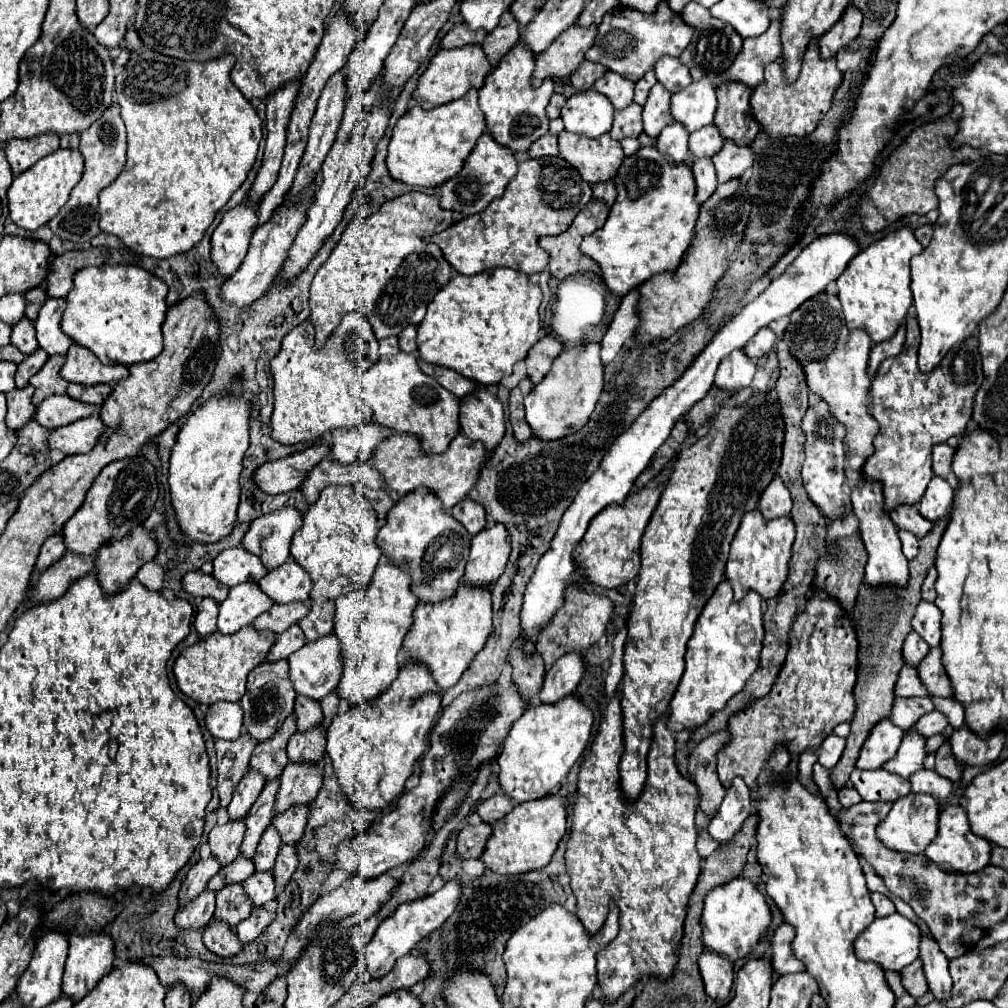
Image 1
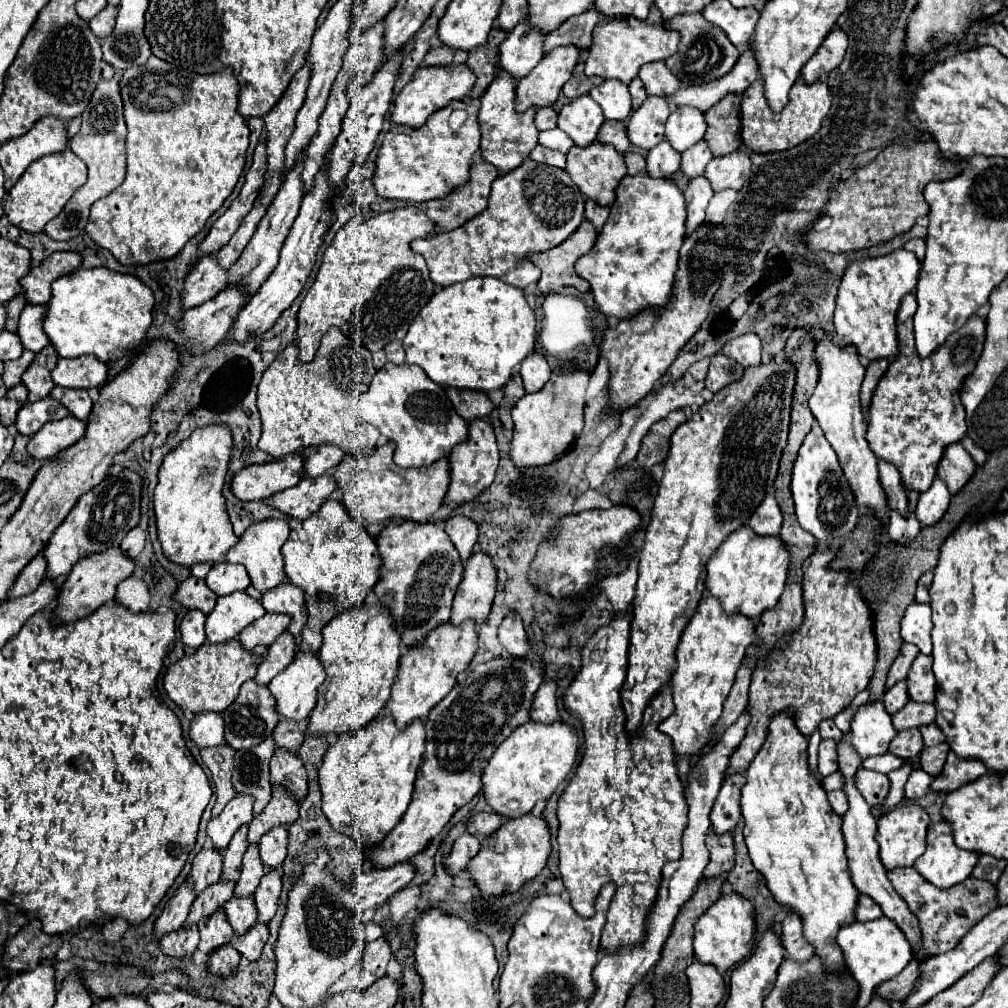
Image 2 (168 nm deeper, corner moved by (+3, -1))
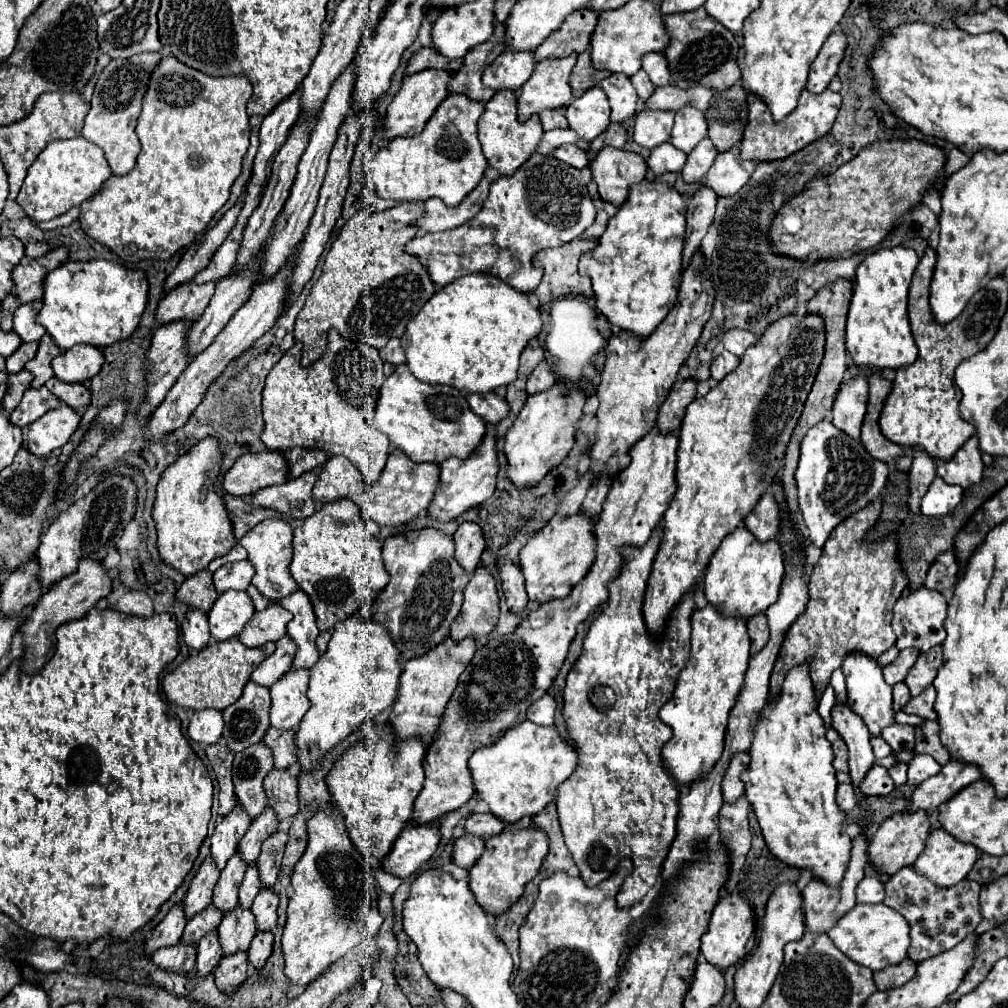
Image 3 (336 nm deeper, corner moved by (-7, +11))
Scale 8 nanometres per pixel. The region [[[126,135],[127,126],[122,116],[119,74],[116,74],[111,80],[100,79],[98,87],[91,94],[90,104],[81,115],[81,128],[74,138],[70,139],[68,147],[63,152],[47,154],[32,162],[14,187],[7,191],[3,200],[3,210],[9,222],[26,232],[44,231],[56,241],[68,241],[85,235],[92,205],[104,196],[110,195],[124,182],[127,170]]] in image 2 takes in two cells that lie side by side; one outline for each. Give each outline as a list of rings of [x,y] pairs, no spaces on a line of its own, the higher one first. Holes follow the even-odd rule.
[[[116,74],[111,80],[100,79],[98,87],[91,94],[90,104],[81,115],[79,132],[68,142],[70,150],[87,166],[87,182],[74,192],[62,211],[46,224],[44,233],[47,236],[56,241],[68,241],[86,234],[86,223],[92,205],[104,196],[110,195],[124,182],[127,170],[126,135],[127,126],[122,116],[119,74]]]
[[[69,147],[63,152],[35,160],[10,188],[3,200],[3,210],[9,222],[26,232],[42,232],[46,224],[66,206],[74,192],[87,182],[87,166]]]

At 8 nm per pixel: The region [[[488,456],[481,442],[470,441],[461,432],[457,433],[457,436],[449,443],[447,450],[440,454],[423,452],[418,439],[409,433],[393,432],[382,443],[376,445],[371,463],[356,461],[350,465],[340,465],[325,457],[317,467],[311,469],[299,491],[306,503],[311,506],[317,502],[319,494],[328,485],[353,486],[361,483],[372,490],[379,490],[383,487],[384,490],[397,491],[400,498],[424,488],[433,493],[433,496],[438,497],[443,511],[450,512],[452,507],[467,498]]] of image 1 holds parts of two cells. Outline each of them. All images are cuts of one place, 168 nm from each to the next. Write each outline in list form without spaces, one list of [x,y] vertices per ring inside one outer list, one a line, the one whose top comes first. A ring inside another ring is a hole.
[[[393,432],[382,443],[376,445],[371,467],[374,472],[380,473],[384,490],[397,491],[399,497],[403,498],[417,489],[424,488],[438,497],[443,511],[450,512],[452,507],[467,498],[488,456],[481,442],[470,441],[461,432],[449,443],[447,450],[440,454],[423,452],[418,439],[409,433]]]
[[[325,457],[317,467],[311,469],[299,491],[311,506],[328,485],[353,486],[357,483],[372,490],[383,487],[382,477],[380,473],[374,472],[371,463],[356,461],[350,465],[340,465]]]

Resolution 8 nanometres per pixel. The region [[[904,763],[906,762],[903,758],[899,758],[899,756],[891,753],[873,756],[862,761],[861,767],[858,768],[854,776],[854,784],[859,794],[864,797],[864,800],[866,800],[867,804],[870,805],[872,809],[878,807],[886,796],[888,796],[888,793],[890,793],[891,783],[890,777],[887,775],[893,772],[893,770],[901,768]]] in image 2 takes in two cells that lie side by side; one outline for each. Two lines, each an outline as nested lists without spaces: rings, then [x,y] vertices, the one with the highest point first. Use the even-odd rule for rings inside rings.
[[[887,753],[880,756],[873,756],[862,761],[861,767],[866,770],[873,770],[882,774],[890,774],[893,770],[901,768],[906,763],[903,758],[899,758],[895,754]]]
[[[864,767],[858,768],[854,776],[855,788],[864,797],[867,804],[874,809],[890,793],[890,777],[873,770],[866,770]]]

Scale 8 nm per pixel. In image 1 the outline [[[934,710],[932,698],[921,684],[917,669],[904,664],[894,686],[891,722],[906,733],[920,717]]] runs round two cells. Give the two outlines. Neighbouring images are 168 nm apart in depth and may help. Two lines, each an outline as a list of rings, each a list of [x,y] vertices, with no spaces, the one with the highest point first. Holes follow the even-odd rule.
[[[904,664],[894,686],[894,698],[912,698],[928,696],[927,688],[921,684],[917,669]]]
[[[930,696],[912,698],[894,698],[891,722],[904,733],[910,730],[914,722],[925,714],[934,712],[935,707]]]

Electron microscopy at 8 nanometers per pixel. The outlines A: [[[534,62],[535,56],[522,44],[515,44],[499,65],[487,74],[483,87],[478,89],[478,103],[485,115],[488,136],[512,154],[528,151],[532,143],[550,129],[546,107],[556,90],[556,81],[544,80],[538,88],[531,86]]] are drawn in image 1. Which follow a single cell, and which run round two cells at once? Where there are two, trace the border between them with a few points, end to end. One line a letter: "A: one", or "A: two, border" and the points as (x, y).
A: one

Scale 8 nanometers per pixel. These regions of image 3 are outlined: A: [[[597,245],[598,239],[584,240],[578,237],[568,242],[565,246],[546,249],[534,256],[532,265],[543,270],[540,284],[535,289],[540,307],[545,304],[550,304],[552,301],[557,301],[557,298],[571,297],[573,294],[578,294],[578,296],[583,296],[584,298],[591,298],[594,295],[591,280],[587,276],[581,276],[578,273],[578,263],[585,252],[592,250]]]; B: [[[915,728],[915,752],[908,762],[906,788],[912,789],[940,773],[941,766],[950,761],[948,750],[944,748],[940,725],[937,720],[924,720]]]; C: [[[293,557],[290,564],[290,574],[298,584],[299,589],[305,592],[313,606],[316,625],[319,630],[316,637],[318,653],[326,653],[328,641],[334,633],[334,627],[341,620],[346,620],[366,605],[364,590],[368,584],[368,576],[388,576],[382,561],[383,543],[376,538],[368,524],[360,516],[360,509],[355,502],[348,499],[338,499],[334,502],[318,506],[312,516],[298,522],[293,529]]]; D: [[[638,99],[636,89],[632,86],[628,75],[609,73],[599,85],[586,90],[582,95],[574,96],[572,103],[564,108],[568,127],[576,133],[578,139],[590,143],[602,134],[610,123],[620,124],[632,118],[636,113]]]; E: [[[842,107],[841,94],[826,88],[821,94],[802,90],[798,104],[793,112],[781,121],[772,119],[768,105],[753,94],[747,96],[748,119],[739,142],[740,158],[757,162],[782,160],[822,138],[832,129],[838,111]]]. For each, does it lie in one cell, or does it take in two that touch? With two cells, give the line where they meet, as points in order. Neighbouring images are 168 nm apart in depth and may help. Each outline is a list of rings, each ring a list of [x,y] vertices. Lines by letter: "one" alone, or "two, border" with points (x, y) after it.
A: one
B: two, border (915, 754), (927, 753), (940, 767)
C: one
D: two, border (598, 86), (607, 97), (611, 122)
E: one

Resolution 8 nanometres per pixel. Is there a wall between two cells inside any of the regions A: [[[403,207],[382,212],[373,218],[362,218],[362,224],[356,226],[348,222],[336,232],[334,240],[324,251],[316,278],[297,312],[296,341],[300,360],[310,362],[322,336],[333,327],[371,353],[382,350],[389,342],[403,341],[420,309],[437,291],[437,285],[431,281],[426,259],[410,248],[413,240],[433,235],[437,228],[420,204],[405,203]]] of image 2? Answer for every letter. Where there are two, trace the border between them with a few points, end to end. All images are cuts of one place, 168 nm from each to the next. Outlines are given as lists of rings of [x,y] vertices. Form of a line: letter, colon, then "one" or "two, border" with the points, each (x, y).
A: one

